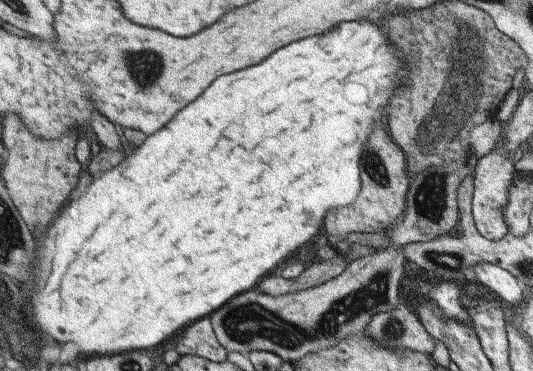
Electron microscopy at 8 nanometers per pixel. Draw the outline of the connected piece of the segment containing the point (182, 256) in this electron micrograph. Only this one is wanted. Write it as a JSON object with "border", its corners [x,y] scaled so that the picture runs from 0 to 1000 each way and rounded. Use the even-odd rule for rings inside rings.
{"border":[[[664,54],[657,59],[632,62],[623,78],[615,78],[610,89],[598,89],[595,100],[567,102],[567,111],[548,113],[540,124],[525,129],[525,135],[514,137],[507,154],[499,156],[492,173],[484,178],[469,178],[462,189],[450,189],[450,194],[439,194],[439,199],[424,199],[417,210],[409,210],[402,221],[402,232],[394,232],[394,243],[386,253],[379,253],[379,264],[371,264],[368,275],[360,275],[356,286],[349,286],[349,296],[338,296],[323,329],[315,329],[304,350],[296,350],[293,361],[278,367],[270,377],[266,394],[259,394],[229,442],[218,445],[214,456],[206,456],[199,464],[174,474],[174,485],[169,499],[150,531],[143,539],[128,539],[113,577],[109,577],[109,593],[98,596],[98,609],[90,615],[90,631],[83,642],[69,644],[71,695],[64,701],[64,782],[60,782],[60,809],[56,809],[56,830],[60,830],[60,857],[68,863],[68,889],[71,900],[79,900],[83,911],[94,911],[109,927],[124,927],[124,922],[143,922],[150,933],[150,949],[158,954],[225,954],[225,949],[240,949],[240,943],[266,943],[266,938],[281,938],[281,933],[293,933],[300,922],[308,922],[315,906],[323,906],[326,895],[334,895],[345,873],[353,879],[356,868],[370,865],[379,854],[394,852],[403,836],[409,836],[413,825],[420,825],[432,803],[447,798],[450,787],[462,787],[469,782],[473,771],[480,771],[499,739],[507,739],[510,728],[525,722],[525,712],[537,706],[537,695],[548,690],[548,679],[555,679],[567,658],[574,658],[578,647],[585,647],[589,636],[597,636],[597,615],[604,604],[604,582],[615,561],[630,561],[630,555],[657,553],[672,515],[675,515],[675,458],[668,453],[672,442],[672,420],[675,420],[675,399],[679,388],[687,383],[687,367],[694,356],[694,340],[702,334],[702,323],[713,318],[713,296],[728,280],[728,259],[735,248],[735,237],[750,237],[762,218],[765,218],[765,183],[758,173],[758,156],[754,156],[754,135],[743,135],[743,124],[732,124],[726,97],[713,92],[715,75],[702,59],[690,59],[690,54]]]}

